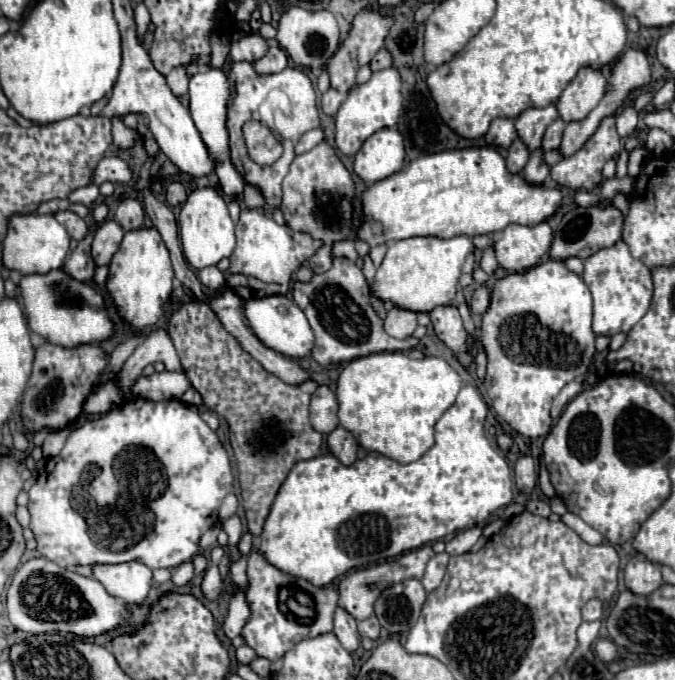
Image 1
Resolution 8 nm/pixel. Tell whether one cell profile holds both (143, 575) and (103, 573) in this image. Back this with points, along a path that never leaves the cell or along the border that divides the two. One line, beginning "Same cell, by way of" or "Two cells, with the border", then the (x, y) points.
Same cell, by way of (133, 585)

